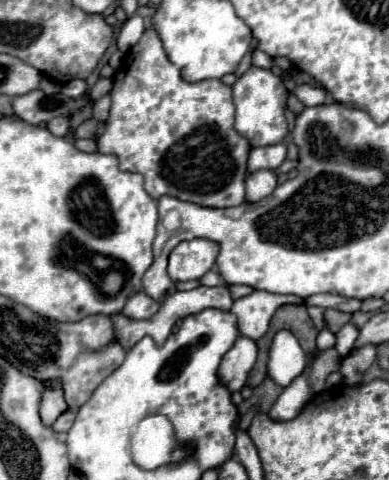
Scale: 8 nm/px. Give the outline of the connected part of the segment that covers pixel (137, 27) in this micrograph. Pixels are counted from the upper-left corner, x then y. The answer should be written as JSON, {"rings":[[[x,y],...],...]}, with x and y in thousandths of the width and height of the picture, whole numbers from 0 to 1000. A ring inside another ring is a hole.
{"rings":[[[337,33],[321,54],[311,58],[311,71],[301,79],[301,100],[311,108],[326,108],[342,92],[357,88],[362,71],[373,67],[373,50],[368,50],[368,38],[362,33]]]}

